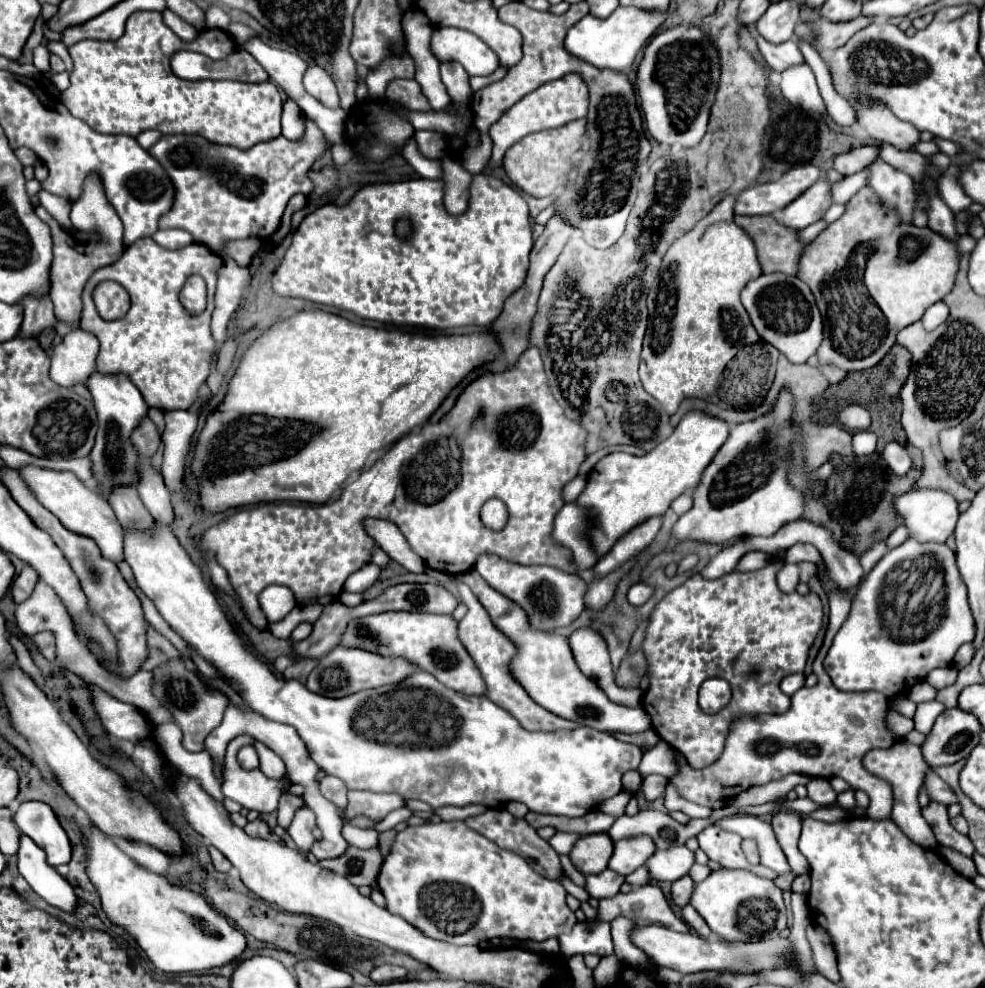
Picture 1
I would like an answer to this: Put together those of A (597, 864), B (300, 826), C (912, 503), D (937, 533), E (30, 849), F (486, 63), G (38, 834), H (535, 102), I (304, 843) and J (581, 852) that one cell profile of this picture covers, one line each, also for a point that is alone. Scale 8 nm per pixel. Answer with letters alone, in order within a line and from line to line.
A J
B I
C D
E
F
G
H

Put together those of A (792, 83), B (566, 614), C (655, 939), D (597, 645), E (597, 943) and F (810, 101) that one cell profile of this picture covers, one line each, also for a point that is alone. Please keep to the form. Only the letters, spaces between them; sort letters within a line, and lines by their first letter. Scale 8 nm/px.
A F
B
C
D
E

